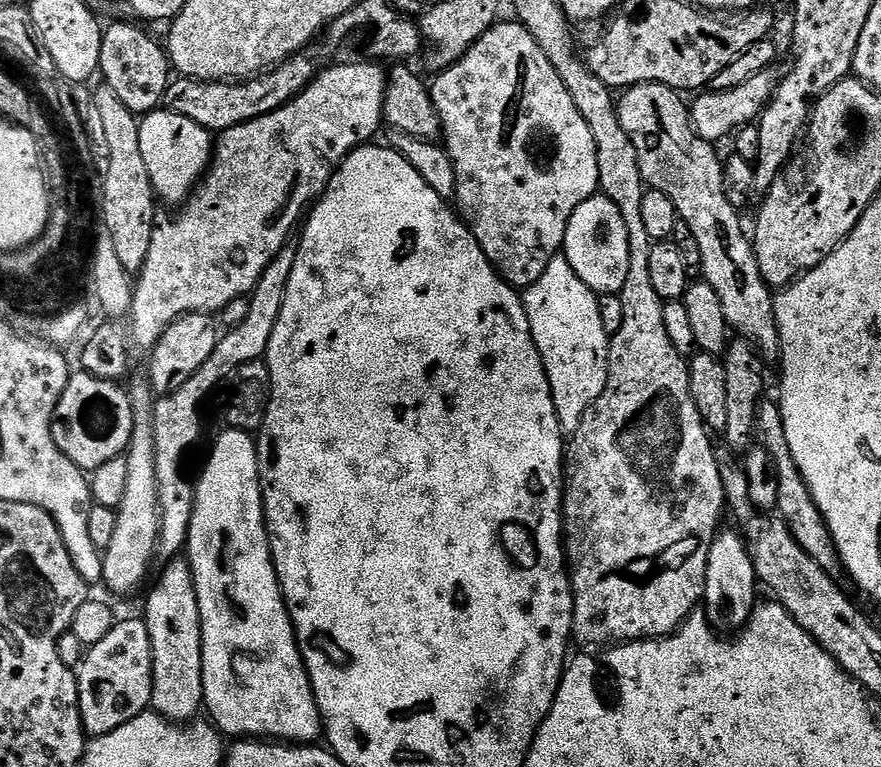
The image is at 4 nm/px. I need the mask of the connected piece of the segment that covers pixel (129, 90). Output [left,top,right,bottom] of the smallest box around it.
[99,24,170,114]

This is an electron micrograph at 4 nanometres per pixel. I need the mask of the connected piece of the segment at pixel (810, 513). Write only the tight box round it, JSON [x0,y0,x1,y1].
[755,398,838,573]

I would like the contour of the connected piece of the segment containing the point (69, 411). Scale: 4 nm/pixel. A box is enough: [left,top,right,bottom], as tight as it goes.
[52,370,134,470]

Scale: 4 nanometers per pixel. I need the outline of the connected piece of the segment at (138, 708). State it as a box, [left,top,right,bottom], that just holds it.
[76,619,152,737]

